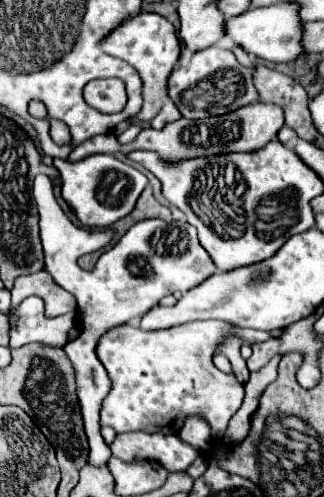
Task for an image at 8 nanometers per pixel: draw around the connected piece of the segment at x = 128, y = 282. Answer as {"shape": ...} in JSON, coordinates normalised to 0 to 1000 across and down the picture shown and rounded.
{"shape":[[[145,352],[108,356],[102,392],[127,433],[120,457],[139,505],[139,541],[176,573],[188,573],[238,602],[244,618],[244,642],[256,658],[250,674],[207,690],[194,702],[231,742],[238,799],[250,815],[262,875],[275,883],[275,936],[330,936],[343,907],[306,871],[306,823],[324,791],[336,791],[336,759],[293,714],[306,678],[355,654],[386,654],[404,642],[441,638],[466,618],[491,610],[497,598],[540,586],[583,586],[627,569],[651,549],[664,549],[664,533],[645,509],[620,497],[608,461],[577,445],[515,449],[497,441],[448,441],[417,449],[330,509],[306,517],[293,541],[269,549],[244,537],[241,521],[262,509],[287,509],[324,497],[343,485],[349,465],[275,465],[213,445],[164,396],[164,372]]]}

